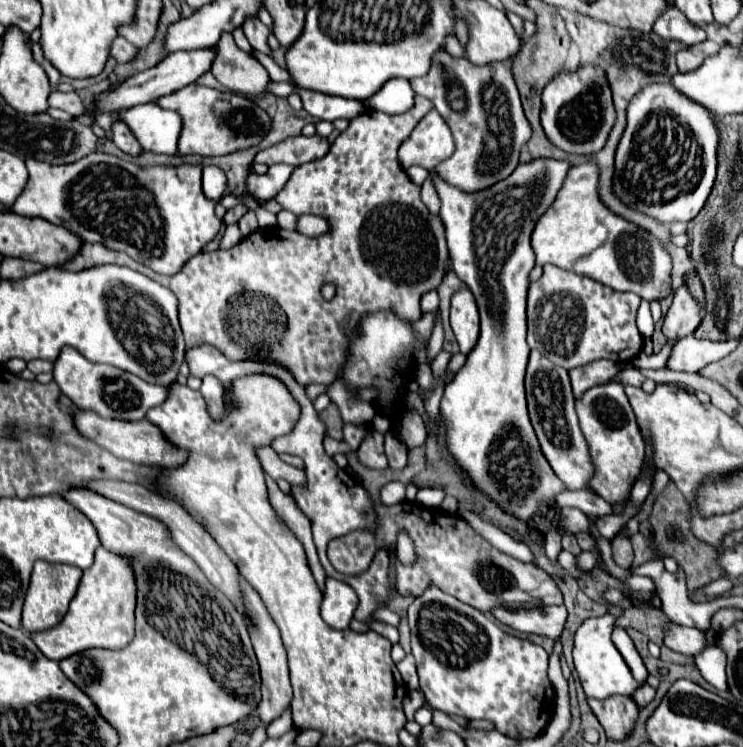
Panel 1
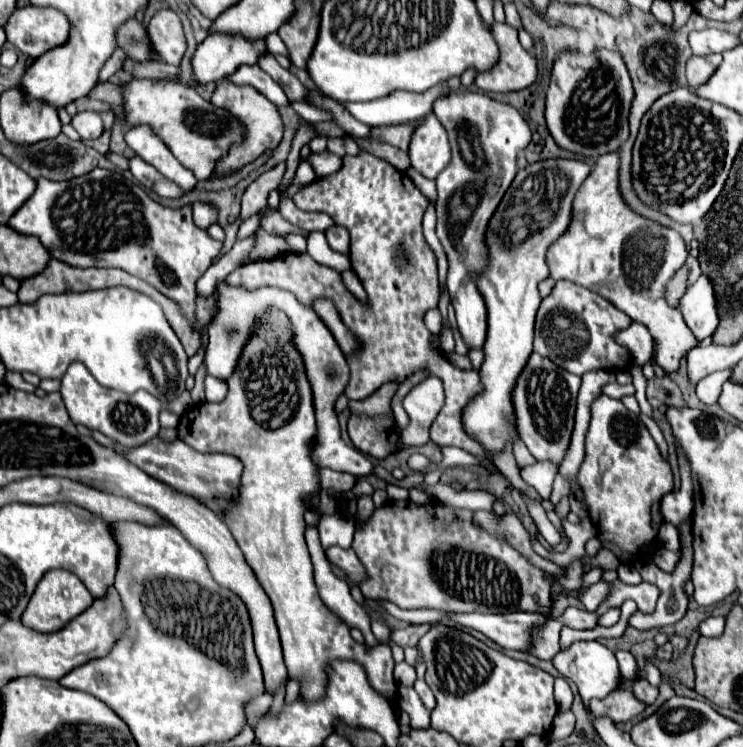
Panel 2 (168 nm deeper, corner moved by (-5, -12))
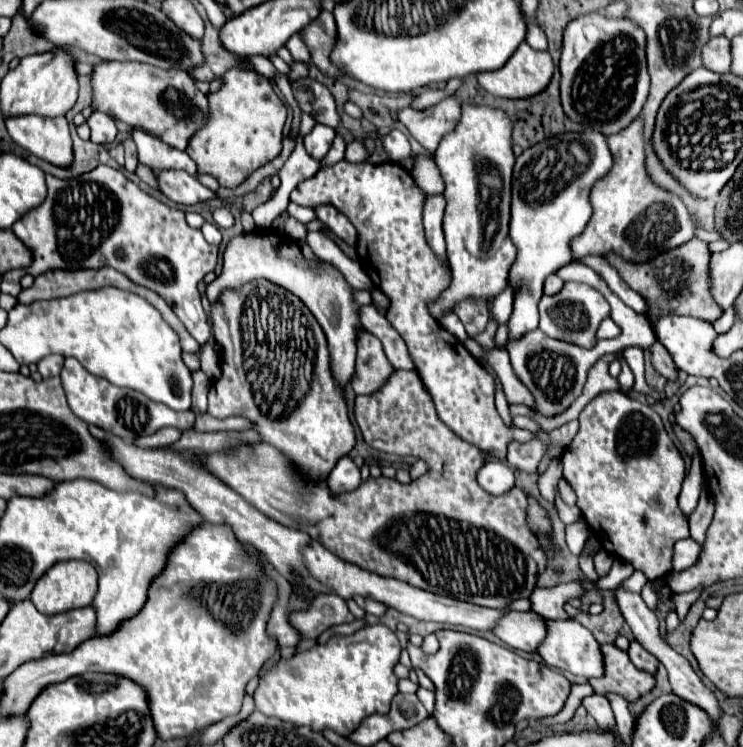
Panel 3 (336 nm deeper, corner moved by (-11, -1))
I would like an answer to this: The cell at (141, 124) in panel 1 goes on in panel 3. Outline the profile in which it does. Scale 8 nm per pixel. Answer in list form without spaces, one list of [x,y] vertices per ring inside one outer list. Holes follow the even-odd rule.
[[[135,129],[131,135],[139,149],[139,161],[149,165],[155,173],[159,169],[183,169],[191,175],[197,175],[197,165],[187,153],[171,149],[171,145],[159,141],[159,137],[141,129]]]

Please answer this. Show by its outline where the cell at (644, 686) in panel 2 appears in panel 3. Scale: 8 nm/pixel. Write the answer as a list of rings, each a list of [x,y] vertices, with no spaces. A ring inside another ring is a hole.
[[[631,641],[627,655],[631,657],[631,661],[633,661],[633,665],[637,669],[641,669],[645,673],[651,673],[651,675],[657,675],[659,661],[655,661],[655,657],[651,657],[651,653],[647,653],[637,641]]]

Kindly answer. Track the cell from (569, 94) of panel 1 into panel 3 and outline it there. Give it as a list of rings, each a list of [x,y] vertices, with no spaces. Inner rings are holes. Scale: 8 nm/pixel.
[[[589,13],[565,27],[561,51],[561,105],[565,115],[585,129],[603,135],[619,133],[635,121],[647,101],[649,77],[643,31],[627,19],[607,19]]]

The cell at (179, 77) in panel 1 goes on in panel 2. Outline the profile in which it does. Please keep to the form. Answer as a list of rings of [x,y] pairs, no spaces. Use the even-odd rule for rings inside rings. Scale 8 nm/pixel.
[[[207,36],[193,56],[195,78],[199,84],[217,82],[243,64],[257,64],[259,56],[267,52],[263,38],[245,40],[245,36]]]

